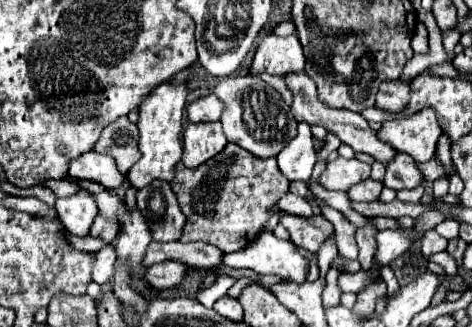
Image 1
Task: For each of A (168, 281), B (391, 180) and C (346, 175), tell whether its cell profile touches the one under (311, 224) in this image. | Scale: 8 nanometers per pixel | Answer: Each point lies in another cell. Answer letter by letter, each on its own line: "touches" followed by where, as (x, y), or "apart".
A: apart
B: apart
C: apart

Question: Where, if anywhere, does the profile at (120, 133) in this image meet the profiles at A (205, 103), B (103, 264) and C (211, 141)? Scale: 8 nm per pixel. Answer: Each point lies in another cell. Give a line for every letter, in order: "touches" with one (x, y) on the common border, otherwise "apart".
A: apart
B: apart
C: apart

